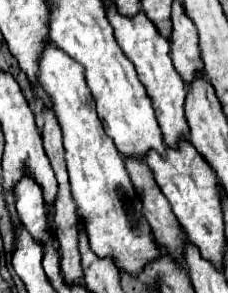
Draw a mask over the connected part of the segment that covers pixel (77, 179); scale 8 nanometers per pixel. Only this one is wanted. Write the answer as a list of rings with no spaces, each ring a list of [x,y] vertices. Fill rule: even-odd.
[[[51,41],[43,47],[37,63],[37,83],[51,99],[53,111],[63,129],[63,147],[71,193],[77,203],[77,217],[89,233],[91,249],[99,257],[111,255],[119,269],[141,273],[145,263],[155,259],[159,251],[151,237],[151,227],[141,213],[141,201],[123,167],[123,159],[115,149],[111,137],[103,133],[95,111],[95,101],[89,93],[89,87],[85,85],[83,69]]]

